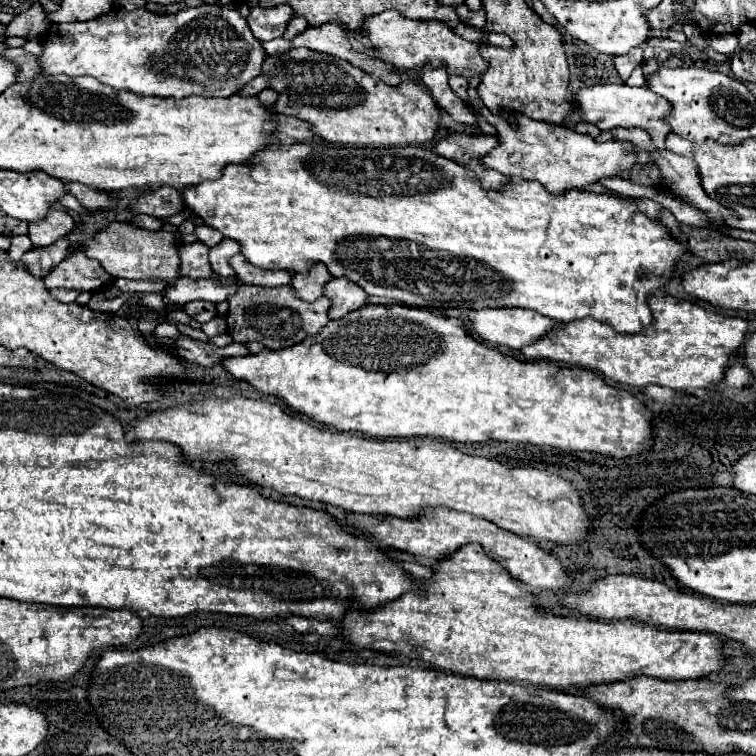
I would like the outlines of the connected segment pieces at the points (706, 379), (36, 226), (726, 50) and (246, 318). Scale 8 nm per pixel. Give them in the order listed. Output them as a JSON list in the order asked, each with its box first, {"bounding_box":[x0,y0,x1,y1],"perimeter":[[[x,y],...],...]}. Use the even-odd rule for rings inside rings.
[{"bounding_box":[522,294,748,390],"perimeter":[[[660,294],[660,298],[650,296],[648,304],[652,304],[654,322],[640,334],[618,334],[594,318],[576,320],[574,324],[562,324],[562,332],[550,332],[546,340],[522,348],[522,356],[528,360],[582,366],[634,388],[658,384],[674,390],[694,390],[718,384],[730,366],[730,356],[744,344],[748,322],[704,310],[694,302],[678,300],[670,294]]]},{"bounding_box":[28,210,74,246],"perimeter":[[[52,210],[50,216],[46,216],[46,220],[40,220],[28,226],[28,236],[34,246],[50,246],[58,238],[68,236],[72,228],[74,228],[74,220],[68,212]]]},{"bounding_box":[710,34,738,54],"perimeter":[[[714,34],[710,36],[710,46],[720,54],[732,54],[738,46],[736,34]]]},{"bounding_box":[228,284,330,350],"perimeter":[[[240,284],[240,292],[234,294],[230,300],[230,312],[228,312],[228,334],[234,338],[234,342],[252,342],[258,340],[270,350],[290,348],[294,344],[300,344],[306,340],[306,336],[318,334],[328,324],[328,310],[330,300],[322,298],[316,302],[306,302],[296,296],[292,286],[278,286],[278,288],[266,288],[266,286],[248,286]]]}]

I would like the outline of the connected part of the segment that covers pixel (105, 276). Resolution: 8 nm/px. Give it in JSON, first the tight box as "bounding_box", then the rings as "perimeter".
{"bounding_box":[44,252,114,292],"perimeter":[[[80,252],[70,254],[64,258],[46,278],[44,284],[48,288],[76,288],[82,292],[94,292],[108,284],[112,284],[114,276],[110,276],[98,260],[90,260],[88,256],[82,256]]]}

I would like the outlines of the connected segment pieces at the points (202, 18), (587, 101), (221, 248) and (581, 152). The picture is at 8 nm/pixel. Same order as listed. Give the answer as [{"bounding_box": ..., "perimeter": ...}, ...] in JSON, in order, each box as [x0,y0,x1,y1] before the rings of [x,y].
[{"bounding_box":[42,4,266,98],"perimeter":[[[202,4],[200,8],[184,8],[178,14],[154,14],[146,8],[140,10],[110,10],[94,20],[70,22],[70,24],[52,24],[46,42],[42,60],[42,74],[66,74],[66,76],[94,76],[98,82],[112,88],[126,88],[142,96],[206,96],[206,98],[226,98],[244,88],[254,80],[266,60],[266,52],[256,40],[234,8]]]},{"bounding_box":[578,84,672,150],"perimeter":[[[604,84],[604,86],[592,86],[592,88],[582,88],[578,92],[578,102],[580,102],[580,110],[582,110],[582,120],[596,124],[600,130],[610,130],[616,126],[622,128],[644,128],[650,136],[656,148],[664,150],[666,148],[666,136],[672,132],[670,124],[666,122],[672,106],[668,104],[666,98],[658,96],[656,92],[652,92],[646,86],[640,88],[630,88],[626,84]]]},{"bounding_box":[210,238,240,278],"perimeter":[[[224,238],[220,244],[210,248],[210,266],[220,278],[234,276],[234,268],[230,266],[230,258],[240,252],[240,242],[232,238]]]},{"bounding_box":[480,112,640,194],"perimeter":[[[492,112],[480,114],[498,130],[498,148],[486,156],[484,164],[510,178],[542,182],[542,186],[552,194],[596,184],[606,176],[620,176],[622,172],[632,170],[632,166],[638,162],[640,148],[628,142],[598,142],[592,136],[578,134],[572,128],[558,128],[556,124],[532,120],[526,116],[518,116],[518,128],[512,128],[504,118],[496,118]]]}]

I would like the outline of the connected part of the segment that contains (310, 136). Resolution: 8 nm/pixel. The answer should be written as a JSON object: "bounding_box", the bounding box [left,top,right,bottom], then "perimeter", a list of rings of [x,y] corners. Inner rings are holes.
{"bounding_box":[274,116,316,144],"perimeter":[[[276,116],[276,120],[280,120],[280,130],[274,134],[278,138],[280,144],[296,144],[296,142],[310,142],[316,138],[316,134],[312,132],[312,126],[302,120],[296,118],[288,118],[288,116]]]}

